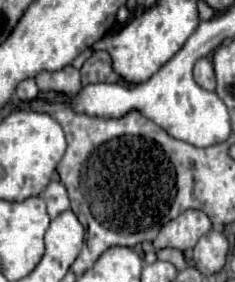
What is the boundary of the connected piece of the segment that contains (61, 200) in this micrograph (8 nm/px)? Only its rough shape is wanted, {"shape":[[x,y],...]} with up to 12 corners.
{"shape":[[52,180],[42,198],[50,218],[70,208],[66,186]]}

